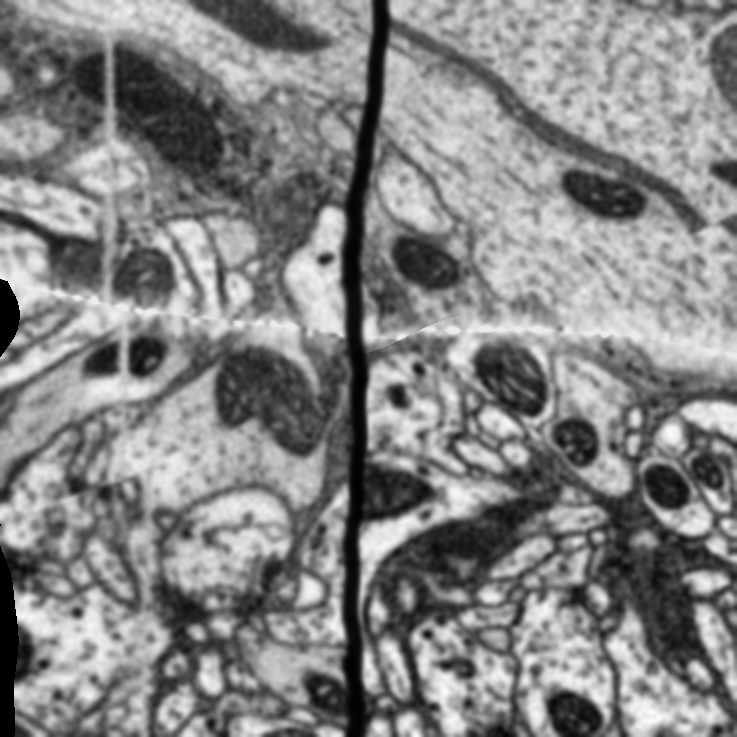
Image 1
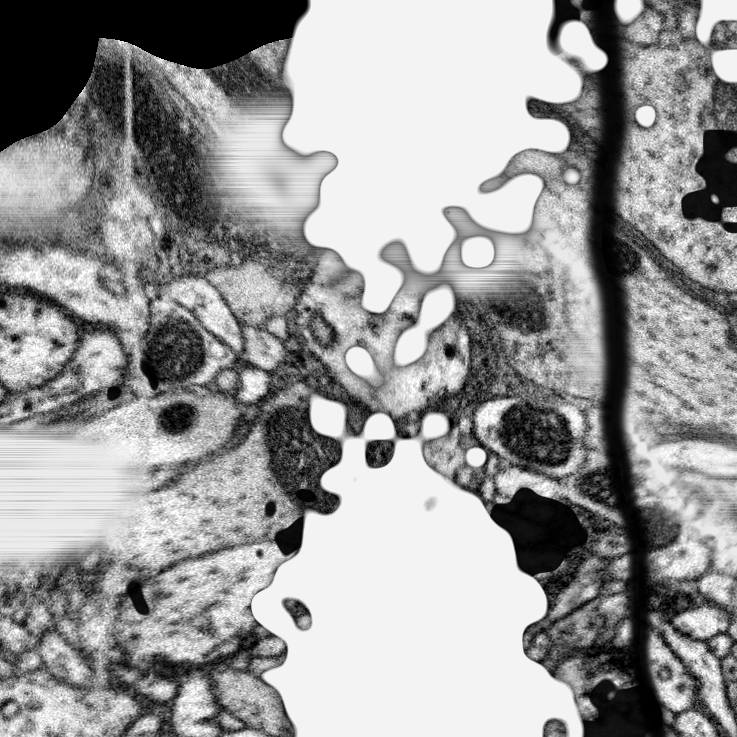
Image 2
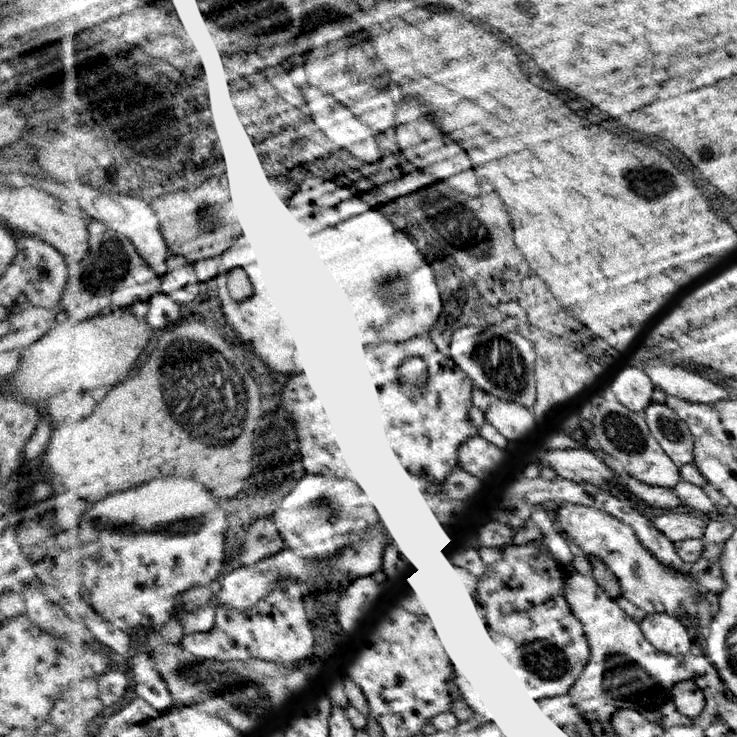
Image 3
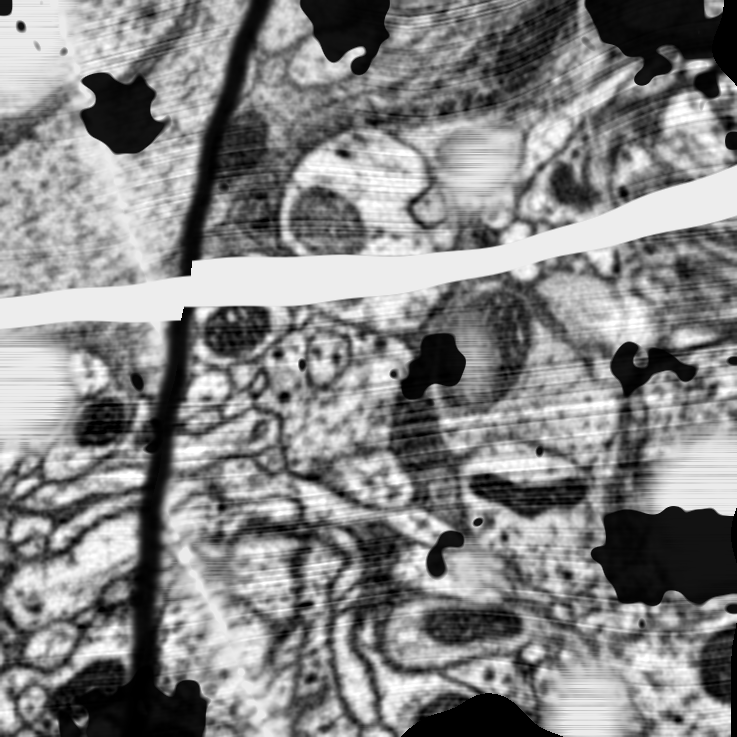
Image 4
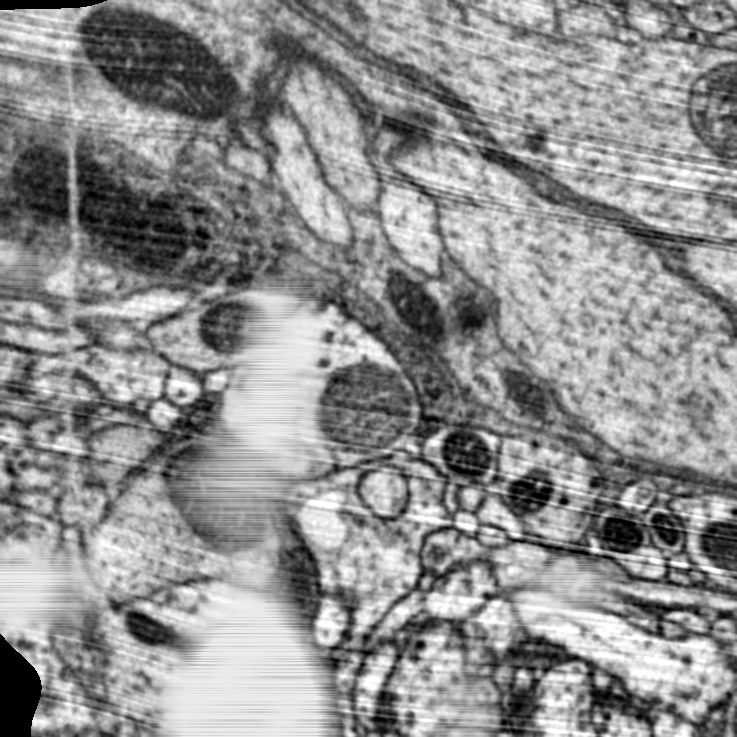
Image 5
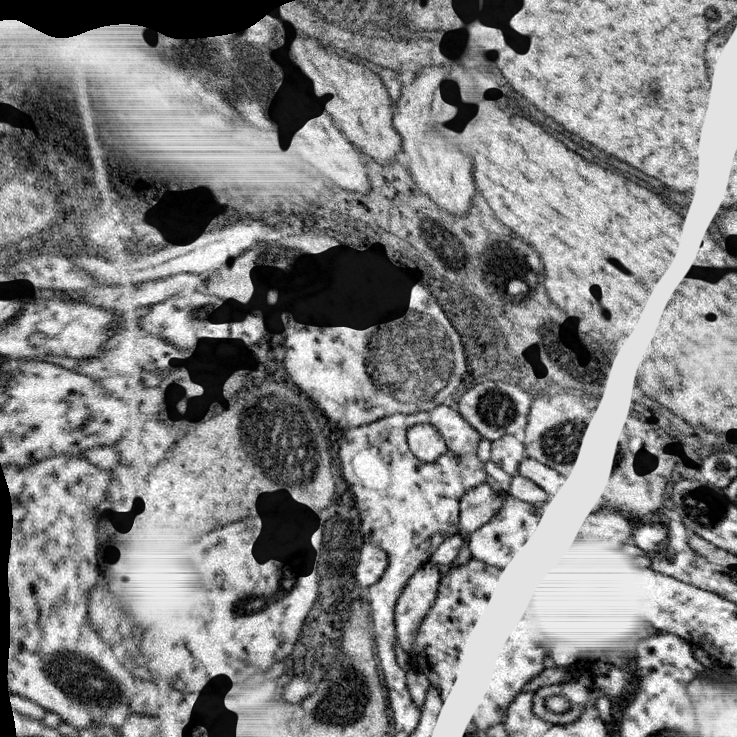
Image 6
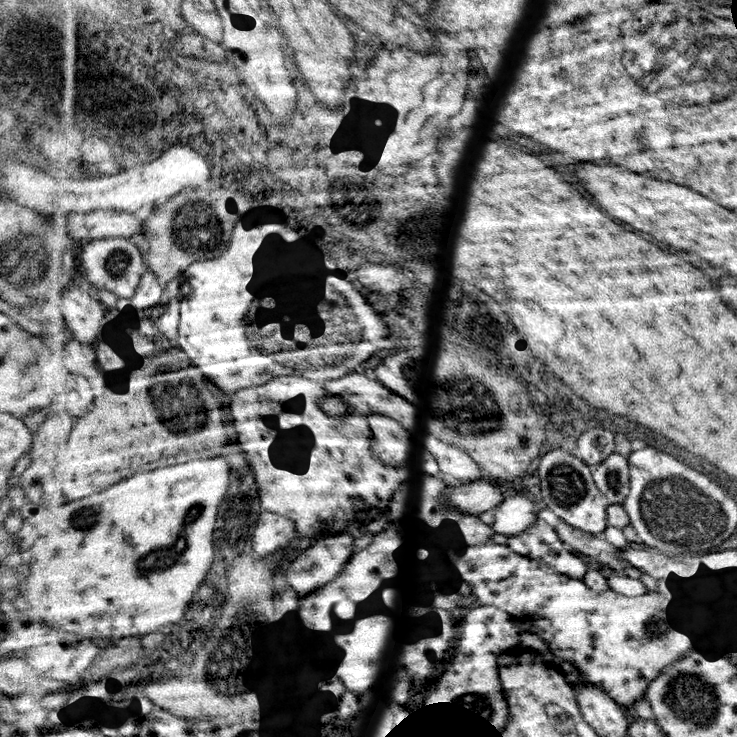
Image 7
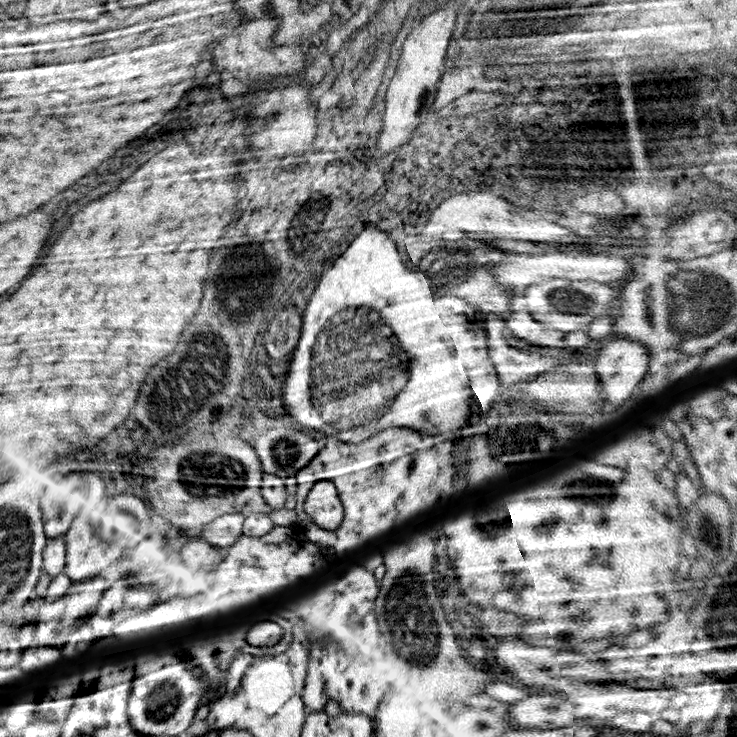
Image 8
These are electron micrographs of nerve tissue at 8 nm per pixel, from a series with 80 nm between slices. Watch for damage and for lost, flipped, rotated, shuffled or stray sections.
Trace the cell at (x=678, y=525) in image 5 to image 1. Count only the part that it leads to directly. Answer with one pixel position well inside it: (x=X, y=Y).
(x=713, y=475)

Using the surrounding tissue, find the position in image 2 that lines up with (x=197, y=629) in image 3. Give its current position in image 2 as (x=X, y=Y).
(x=266, y=657)

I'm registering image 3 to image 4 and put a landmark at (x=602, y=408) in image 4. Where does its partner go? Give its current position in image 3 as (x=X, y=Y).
(x=74, y=441)

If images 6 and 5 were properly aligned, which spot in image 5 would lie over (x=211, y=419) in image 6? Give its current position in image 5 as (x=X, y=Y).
(x=143, y=474)

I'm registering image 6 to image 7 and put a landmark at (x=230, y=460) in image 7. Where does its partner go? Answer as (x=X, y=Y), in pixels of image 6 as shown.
(x=332, y=505)

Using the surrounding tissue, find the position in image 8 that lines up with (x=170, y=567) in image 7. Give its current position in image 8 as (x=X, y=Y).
(x=487, y=531)

